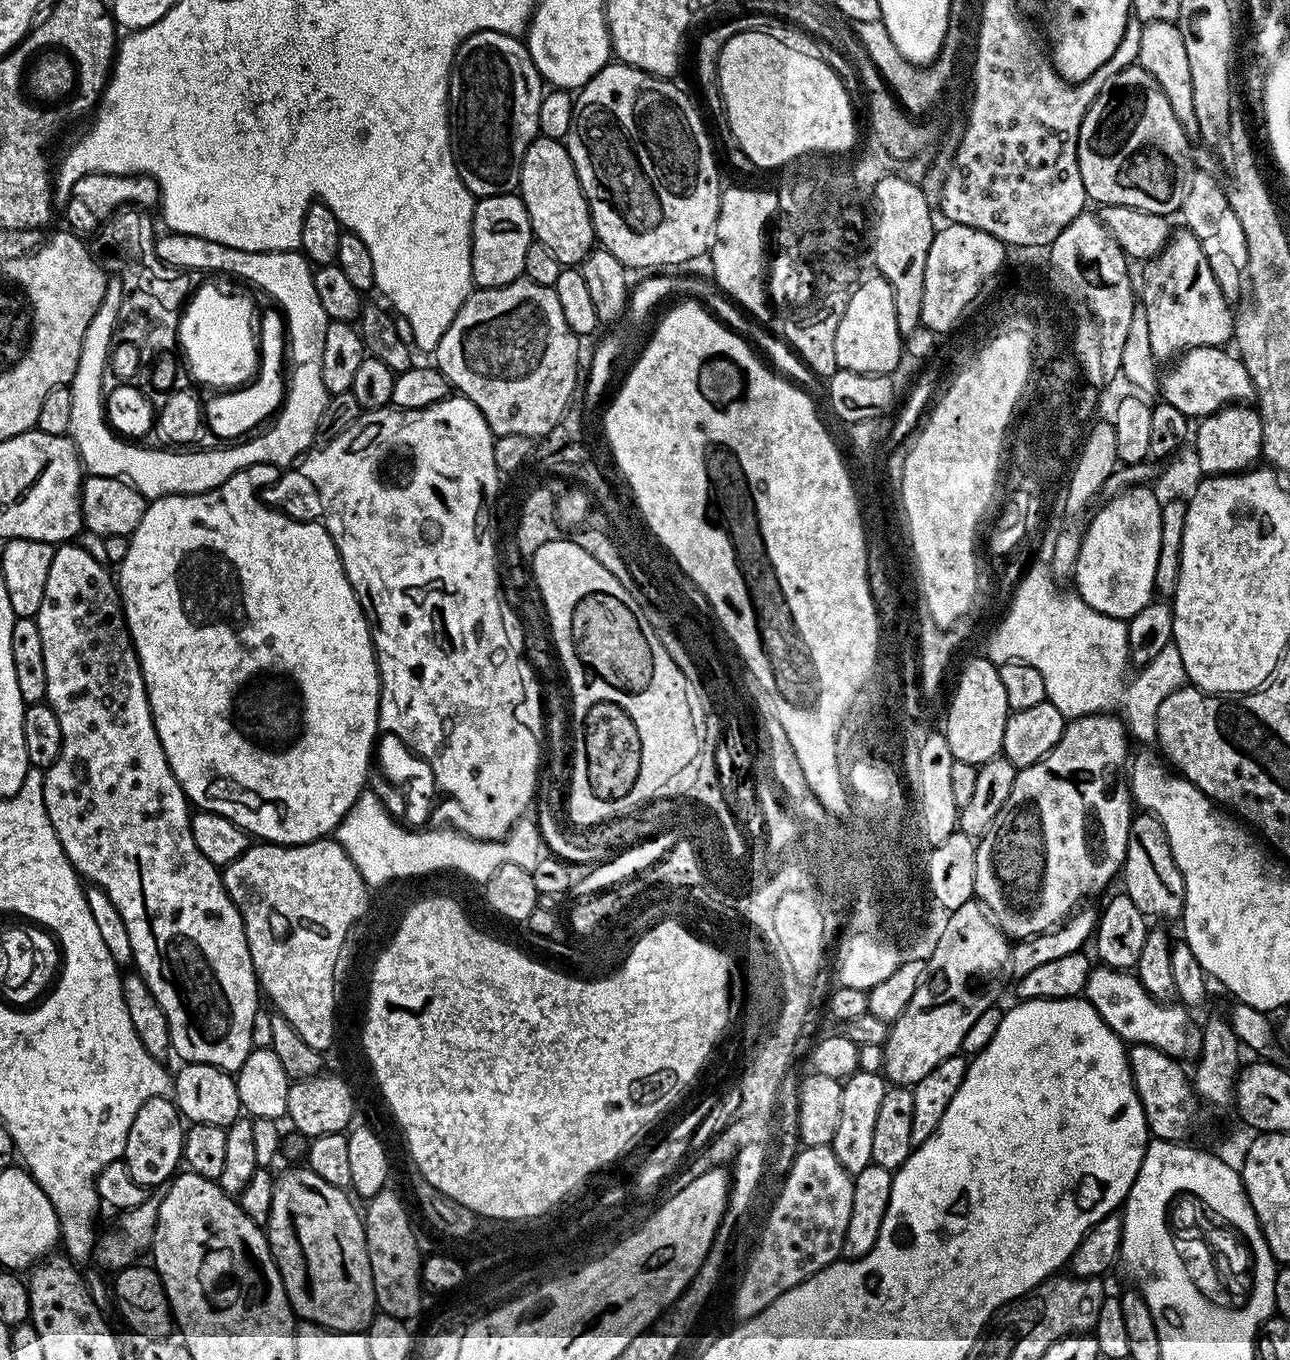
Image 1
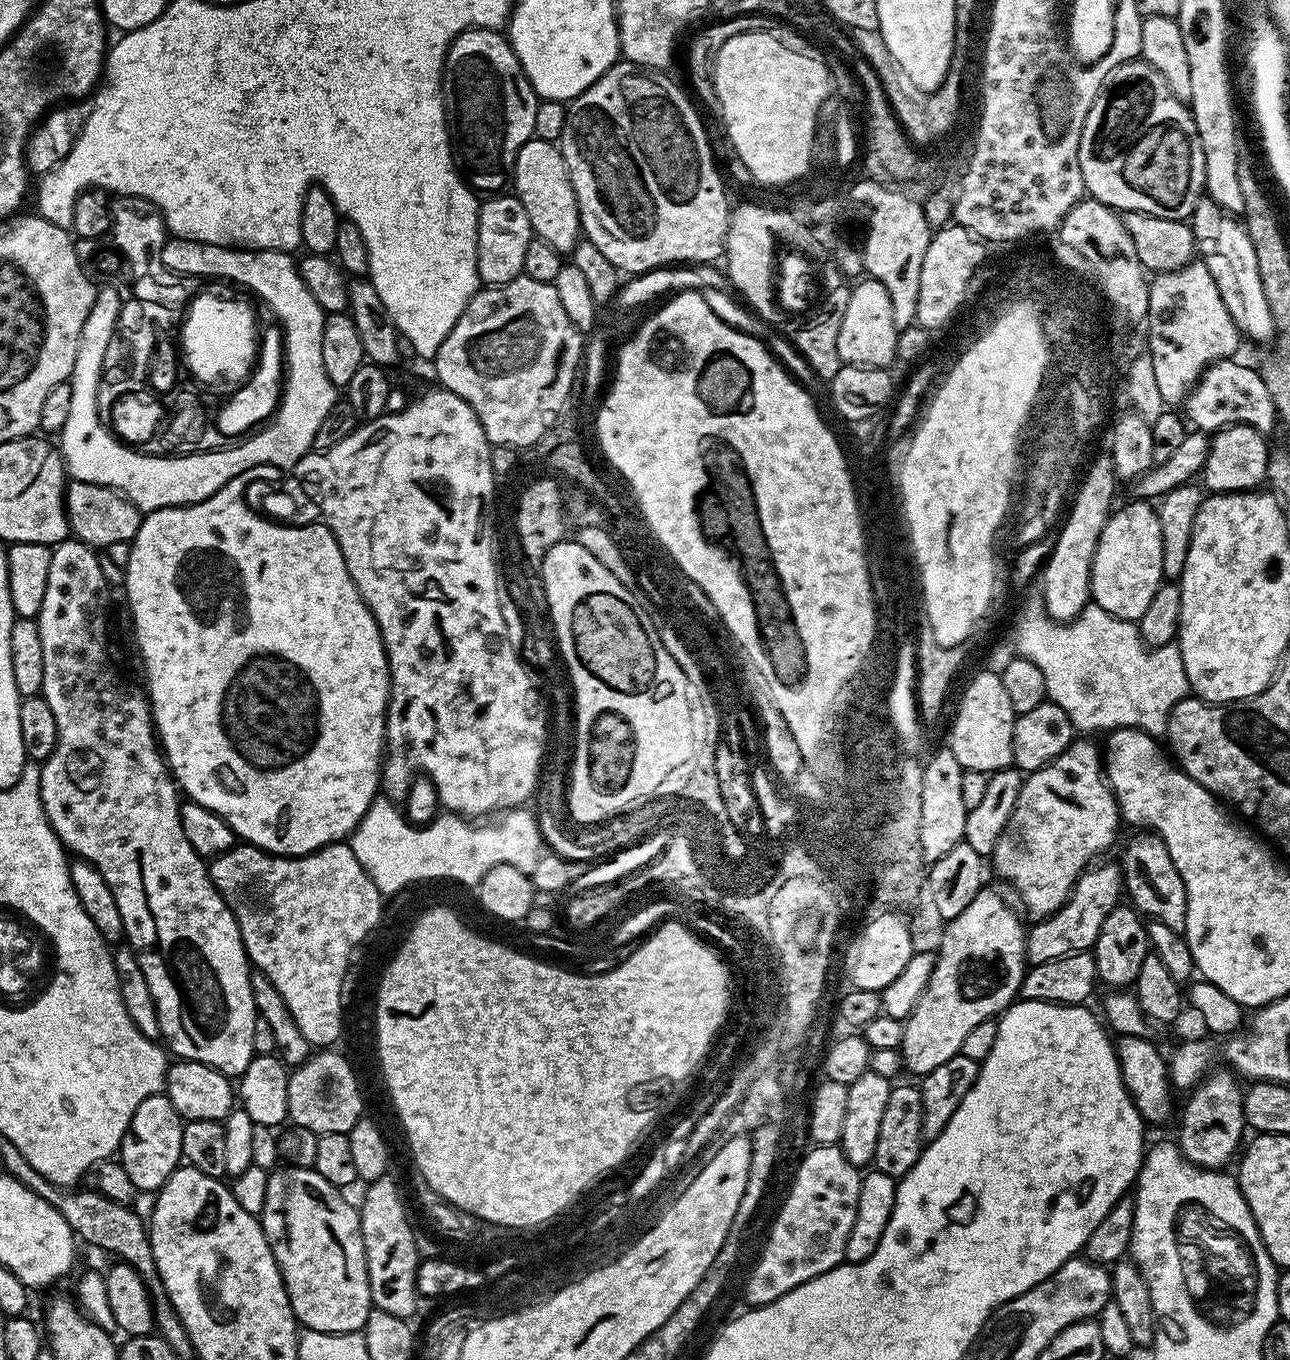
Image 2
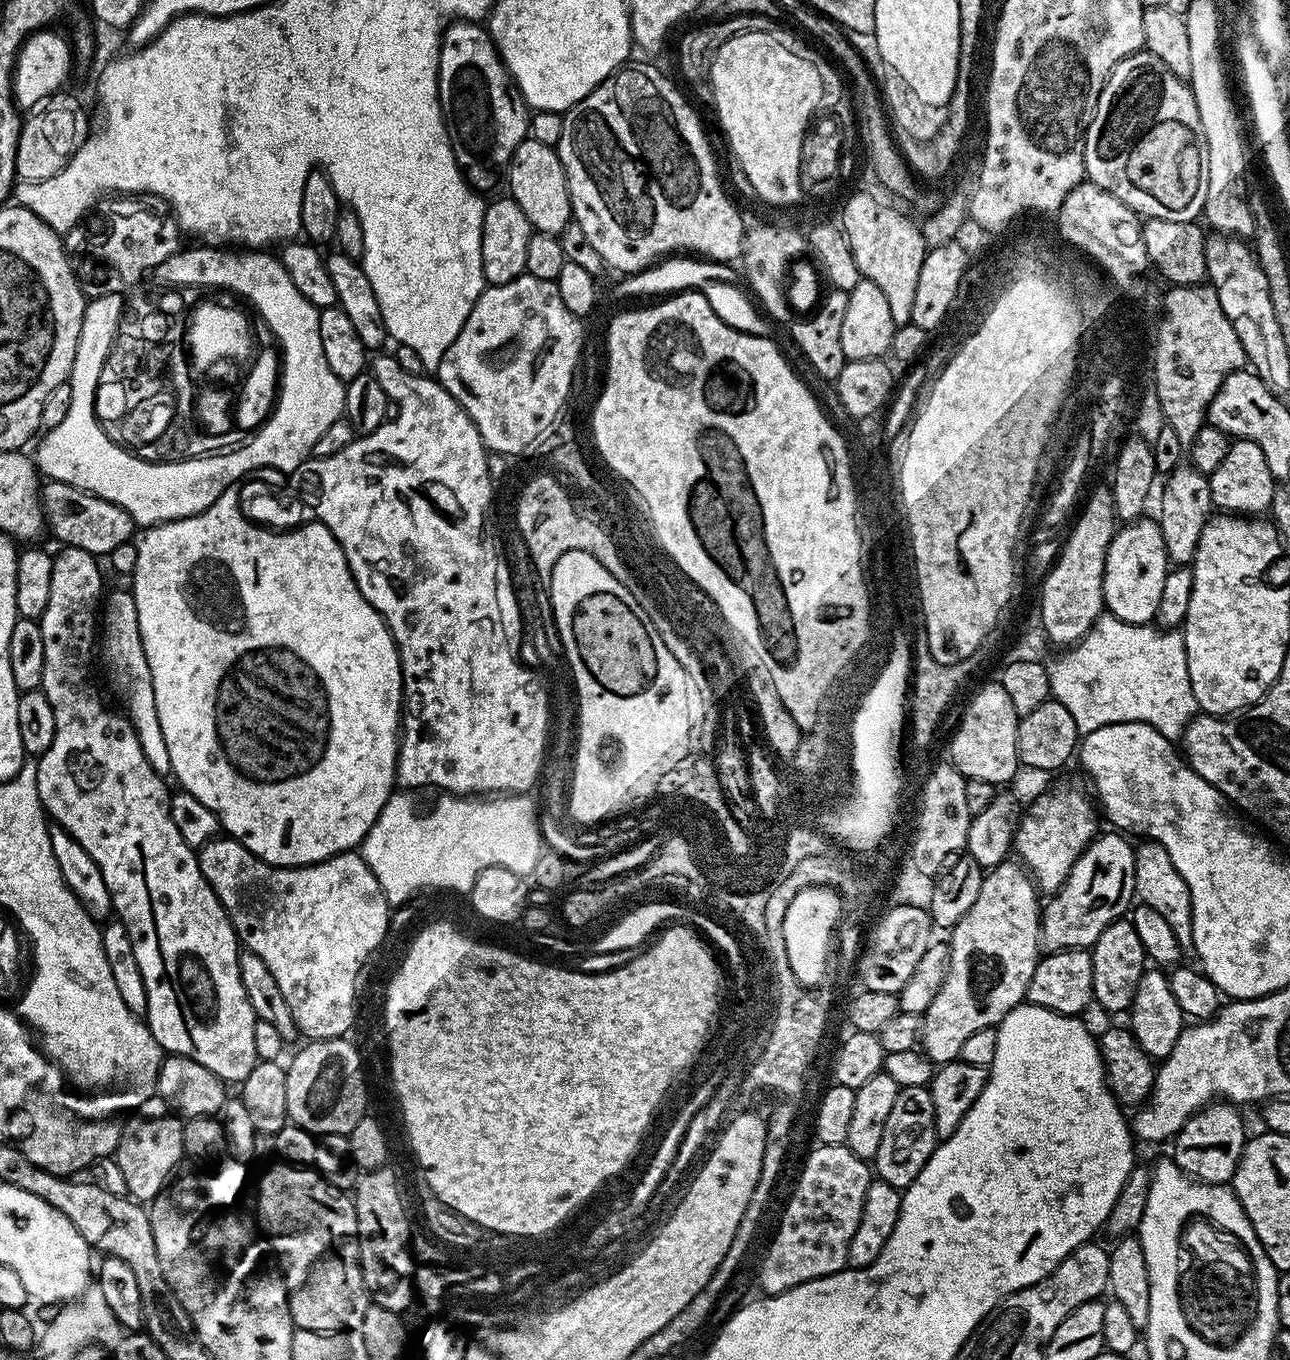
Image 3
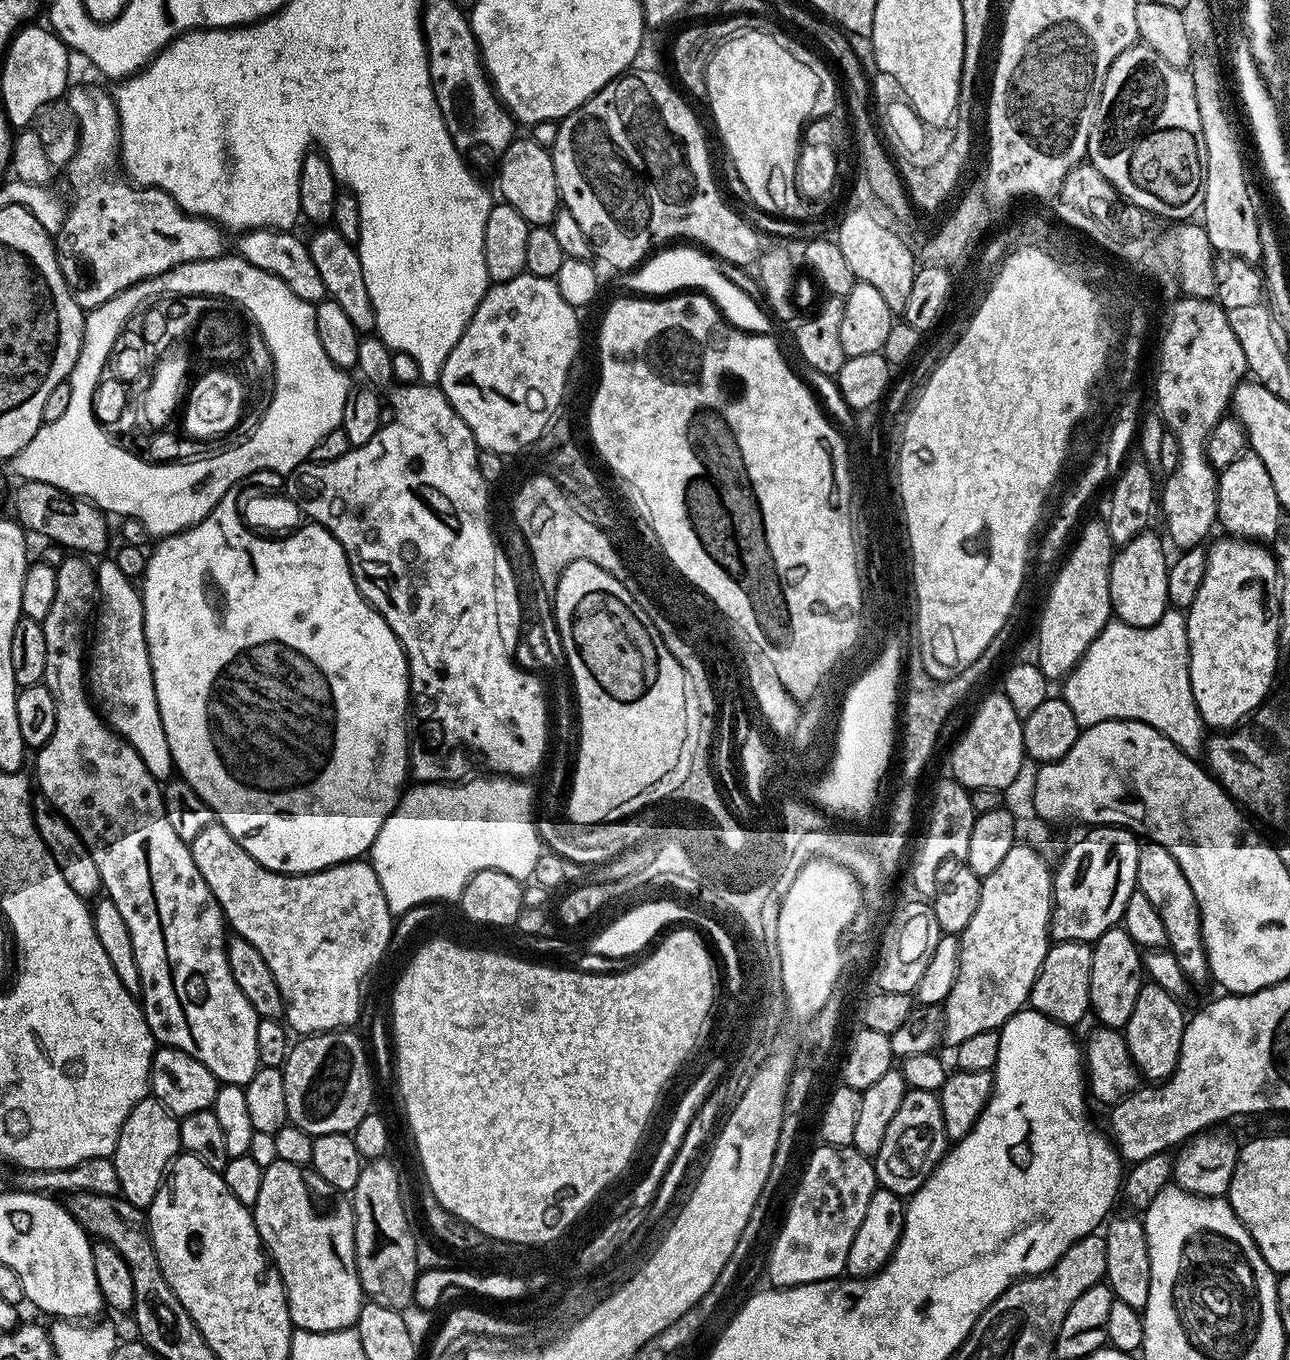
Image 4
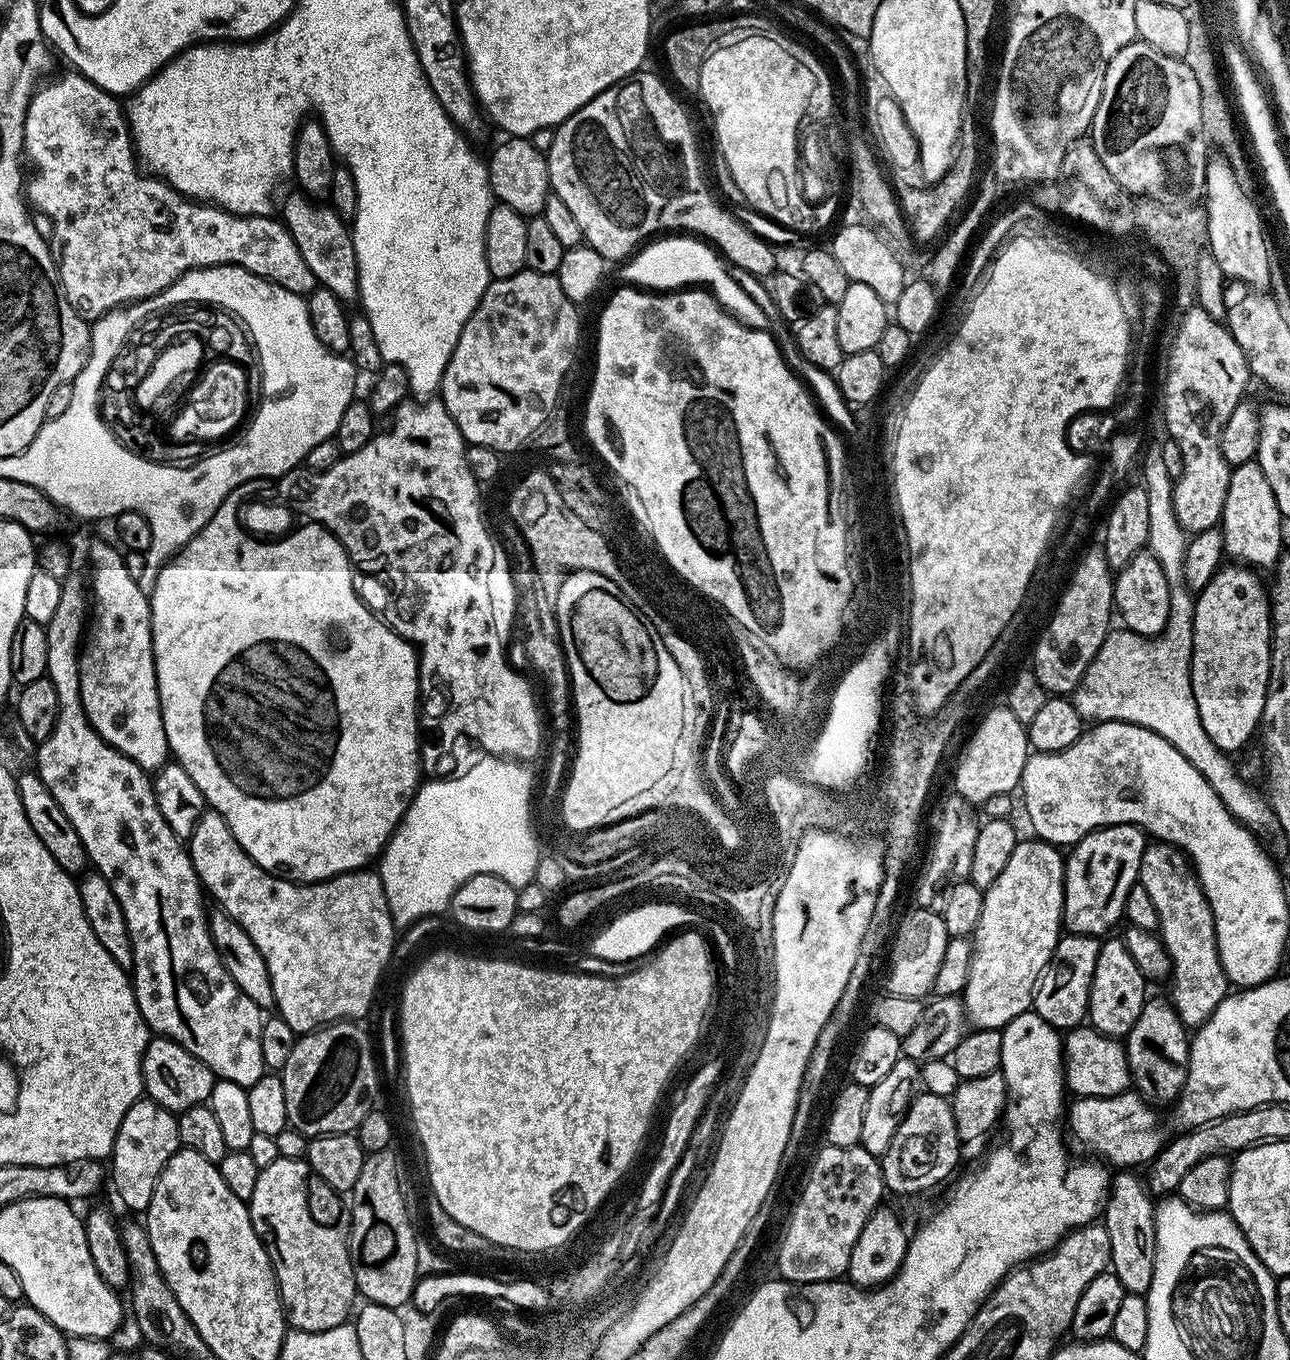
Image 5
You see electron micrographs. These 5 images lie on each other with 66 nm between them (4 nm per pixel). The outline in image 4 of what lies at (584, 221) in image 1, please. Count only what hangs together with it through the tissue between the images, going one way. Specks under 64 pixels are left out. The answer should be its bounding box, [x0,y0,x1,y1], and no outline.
[498,138,562,226]

